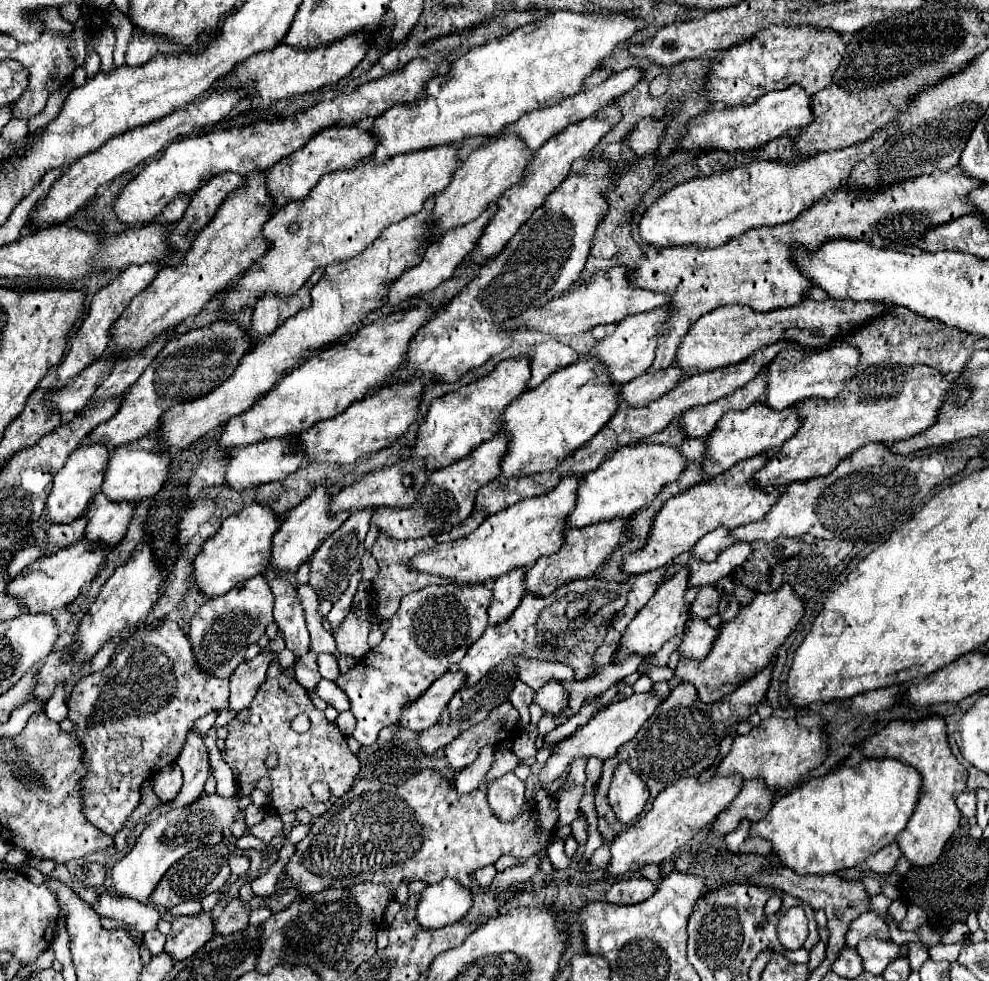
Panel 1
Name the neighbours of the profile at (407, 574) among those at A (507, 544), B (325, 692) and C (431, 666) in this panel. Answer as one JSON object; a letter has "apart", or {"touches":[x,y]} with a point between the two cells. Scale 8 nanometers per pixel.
{"A":{"touches":[434,545]},"B":"apart","C":{"touches":[417,590]}}

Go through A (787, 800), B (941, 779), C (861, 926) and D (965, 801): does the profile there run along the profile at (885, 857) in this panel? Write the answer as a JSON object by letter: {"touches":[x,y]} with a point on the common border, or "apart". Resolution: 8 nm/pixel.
{"A":{"touches":[876,852]},"B":{"touches":[898,847]},"C":"apart","D":"apart"}

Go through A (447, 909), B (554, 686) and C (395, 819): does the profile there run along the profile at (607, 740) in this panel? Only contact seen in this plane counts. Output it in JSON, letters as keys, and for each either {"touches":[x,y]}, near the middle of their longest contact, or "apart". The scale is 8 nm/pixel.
{"A":"apart","B":"apart","C":{"touches":[543,787]}}

